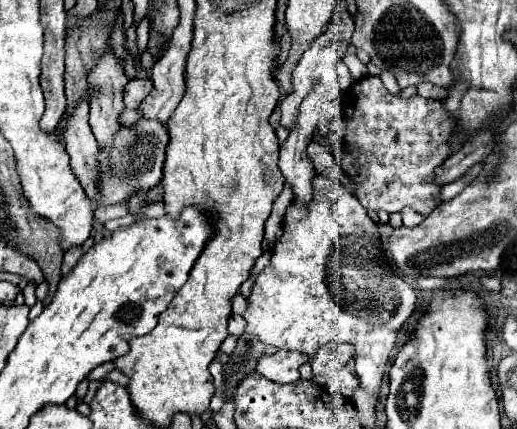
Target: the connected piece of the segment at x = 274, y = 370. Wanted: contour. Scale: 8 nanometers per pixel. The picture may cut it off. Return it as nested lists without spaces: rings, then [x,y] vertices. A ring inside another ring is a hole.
[[[278,351],[274,355],[262,355],[254,371],[276,383],[294,383],[300,379],[298,367],[306,361],[310,359],[298,351]]]

